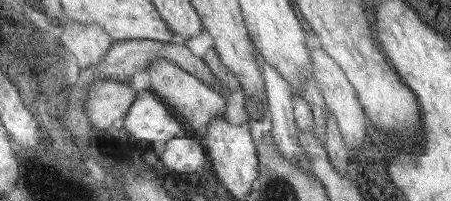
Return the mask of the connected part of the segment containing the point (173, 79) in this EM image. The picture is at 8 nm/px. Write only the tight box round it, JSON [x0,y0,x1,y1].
[147,57,227,137]

